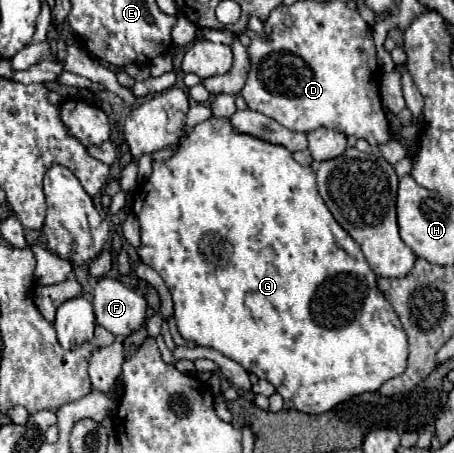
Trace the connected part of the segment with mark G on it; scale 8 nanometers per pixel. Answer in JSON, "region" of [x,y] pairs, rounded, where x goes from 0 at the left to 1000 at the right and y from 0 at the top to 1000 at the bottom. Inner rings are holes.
{"region":[[[463,258],[449,272],[436,272],[423,289],[405,289],[374,351],[339,360],[335,386],[304,417],[291,470],[308,492],[308,576],[352,603],[352,611],[370,629],[383,660],[383,700],[396,740],[414,753],[427,753],[432,762],[485,775],[493,788],[529,801],[546,823],[564,823],[573,837],[595,841],[626,876],[630,898],[665,912],[718,912],[780,872],[833,863],[846,841],[881,828],[894,815],[899,748],[872,687],[833,642],[828,607],[811,589],[789,539],[744,497],[709,435],[700,430],[687,373],[652,360],[643,338],[634,338],[634,329],[626,329],[621,320],[590,320],[590,311],[546,302],[546,294],[520,294],[511,276],[502,276],[498,258]]]}

